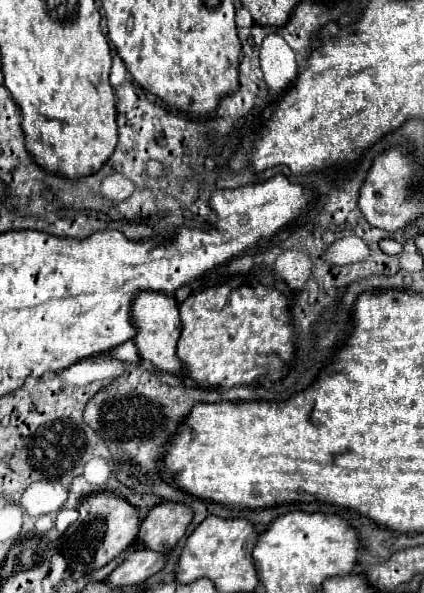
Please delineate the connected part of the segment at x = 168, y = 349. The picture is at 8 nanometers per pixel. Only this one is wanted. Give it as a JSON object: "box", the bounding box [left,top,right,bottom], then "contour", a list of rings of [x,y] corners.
{"box":[133,292,183,376],"contour":[[[141,292],[133,300],[133,322],[137,324],[137,336],[133,338],[141,358],[151,362],[157,370],[169,372],[179,376],[183,372],[183,364],[177,358],[177,340],[181,336],[181,318],[179,318],[179,304],[175,296],[161,294],[161,292]]]}

